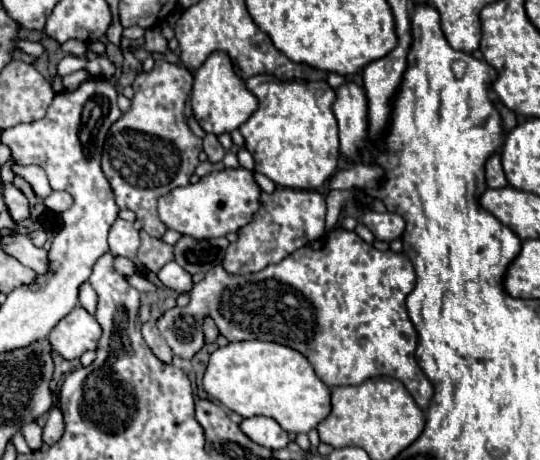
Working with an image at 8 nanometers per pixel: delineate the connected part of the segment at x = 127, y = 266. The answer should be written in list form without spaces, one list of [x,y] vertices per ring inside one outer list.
[[[114,256],[114,268],[118,273],[124,276],[133,275],[137,271],[132,261],[121,256]]]

